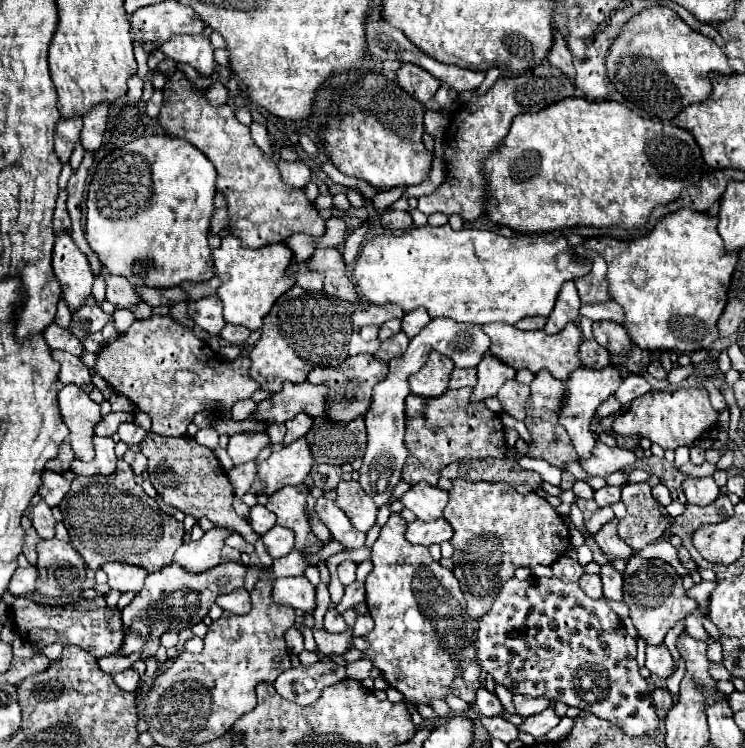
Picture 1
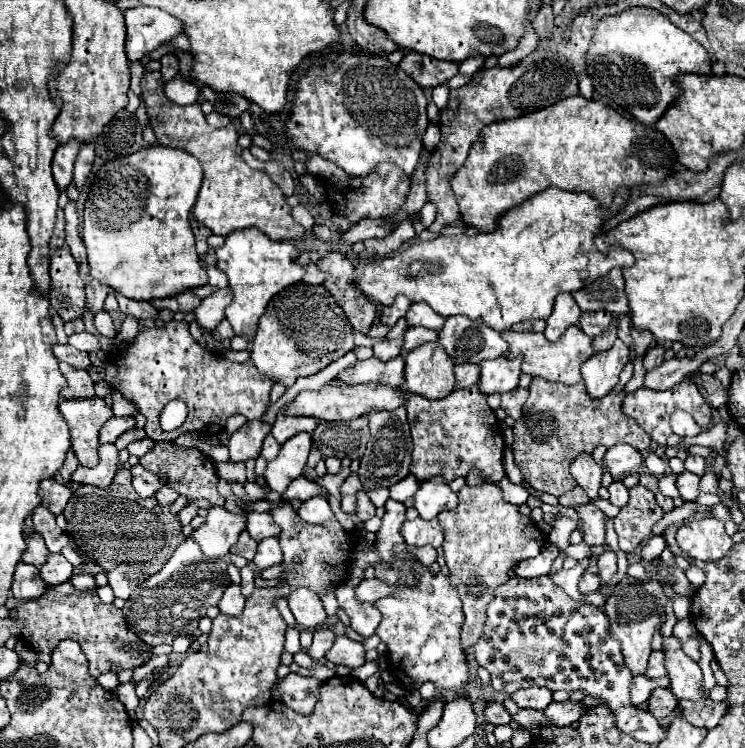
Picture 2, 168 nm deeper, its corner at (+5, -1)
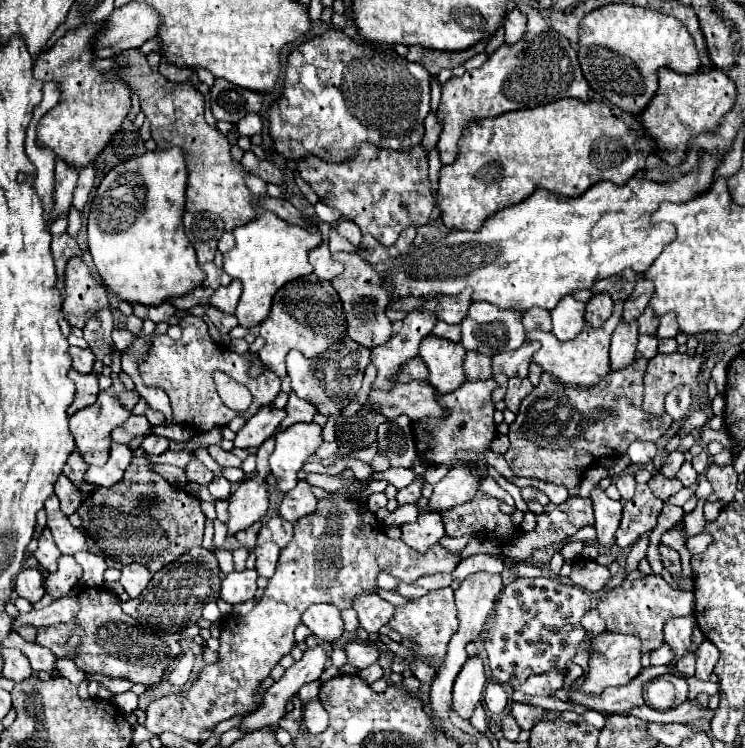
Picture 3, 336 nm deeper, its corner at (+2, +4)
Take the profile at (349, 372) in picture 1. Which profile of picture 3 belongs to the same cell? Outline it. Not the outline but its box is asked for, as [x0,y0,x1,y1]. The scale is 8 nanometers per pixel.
[394,356,428,382]

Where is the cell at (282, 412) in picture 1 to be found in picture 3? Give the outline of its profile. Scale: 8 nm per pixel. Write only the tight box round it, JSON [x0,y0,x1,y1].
[364,382,446,420]

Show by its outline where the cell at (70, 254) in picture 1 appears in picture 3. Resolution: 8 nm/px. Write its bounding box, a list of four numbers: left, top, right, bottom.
[62,256,108,328]

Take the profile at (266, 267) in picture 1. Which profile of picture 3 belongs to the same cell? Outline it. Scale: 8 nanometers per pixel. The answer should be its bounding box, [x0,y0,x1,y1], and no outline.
[224,212,322,330]

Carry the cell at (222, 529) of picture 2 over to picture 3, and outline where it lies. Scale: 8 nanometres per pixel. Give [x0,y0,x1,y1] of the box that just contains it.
[228,436,274,536]

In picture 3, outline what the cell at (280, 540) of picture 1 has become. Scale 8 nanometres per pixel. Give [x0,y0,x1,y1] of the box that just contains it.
[254,542,280,578]

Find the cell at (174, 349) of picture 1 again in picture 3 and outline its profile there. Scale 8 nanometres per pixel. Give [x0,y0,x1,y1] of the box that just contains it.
[140,314,280,432]

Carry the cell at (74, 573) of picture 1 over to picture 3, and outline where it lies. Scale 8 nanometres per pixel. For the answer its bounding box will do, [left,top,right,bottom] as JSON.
[44,556,82,598]

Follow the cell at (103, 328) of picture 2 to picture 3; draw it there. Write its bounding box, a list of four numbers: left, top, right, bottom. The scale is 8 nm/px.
[112,328,134,352]

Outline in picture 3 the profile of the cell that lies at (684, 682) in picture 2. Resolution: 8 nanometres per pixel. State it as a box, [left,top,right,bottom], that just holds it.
[664,616,696,660]

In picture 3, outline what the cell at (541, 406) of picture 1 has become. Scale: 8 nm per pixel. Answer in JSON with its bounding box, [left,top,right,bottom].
[504,358,672,490]

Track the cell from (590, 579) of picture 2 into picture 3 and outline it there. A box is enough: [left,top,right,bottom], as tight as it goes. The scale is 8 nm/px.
[570,558,610,592]

